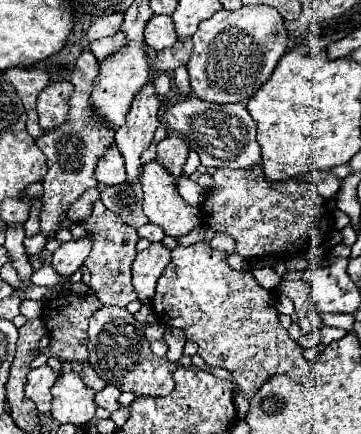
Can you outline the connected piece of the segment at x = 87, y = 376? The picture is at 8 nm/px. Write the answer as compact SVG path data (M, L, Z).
M84 364L84 370L80 372L80 378L82 378L82 382L84 382L88 388L92 388L94 392L98 392L98 390L102 390L102 388L106 386L106 382L100 380L100 378L96 376L96 372L94 372L88 364Z

